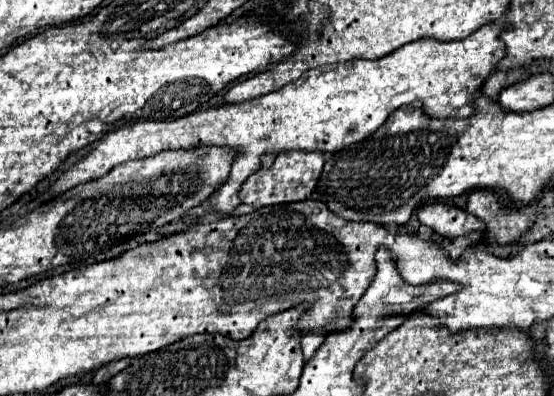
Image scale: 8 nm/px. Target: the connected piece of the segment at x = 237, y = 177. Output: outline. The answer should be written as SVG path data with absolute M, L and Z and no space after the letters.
M491 23L461 41L445 43L423 37L379 57L377 61L353 59L309 69L301 79L243 103L223 103L173 121L137 121L125 125L123 129L107 133L85 159L67 169L55 181L51 193L59 195L79 183L107 175L119 163L151 157L159 151L219 145L237 149L237 157L227 183L211 195L211 209L233 213L241 203L239 189L243 181L261 167L261 155L265 153L281 153L289 149L331 153L345 149L373 135L395 109L413 101L421 101L429 117L467 117L475 111L475 95L505 57L505 43L501 41L503 31L503 25Z

